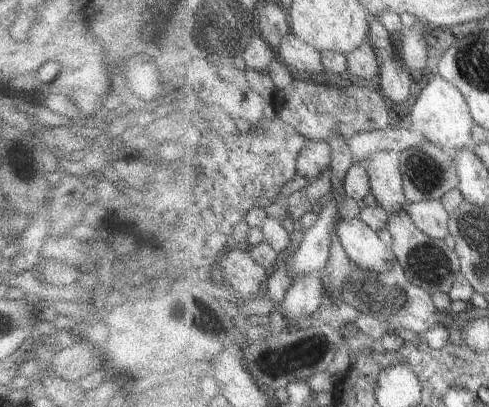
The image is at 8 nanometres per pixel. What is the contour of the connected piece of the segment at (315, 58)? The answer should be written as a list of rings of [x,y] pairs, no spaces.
[[[294,32],[285,36],[277,52],[278,57],[298,75],[320,74],[322,70],[326,72],[321,50]]]

